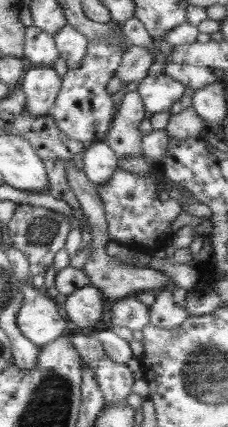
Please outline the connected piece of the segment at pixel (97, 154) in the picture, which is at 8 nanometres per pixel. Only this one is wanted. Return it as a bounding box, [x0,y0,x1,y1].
[83,142,119,185]

